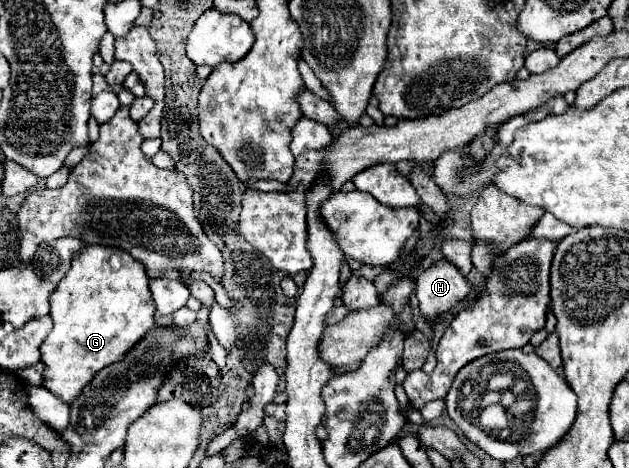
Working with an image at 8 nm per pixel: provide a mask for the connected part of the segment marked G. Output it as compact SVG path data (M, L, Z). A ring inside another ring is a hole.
M85 245L51 295L53 329L41 345L45 387L65 403L77 399L95 371L121 359L155 325L155 311L143 263L119 247Z

